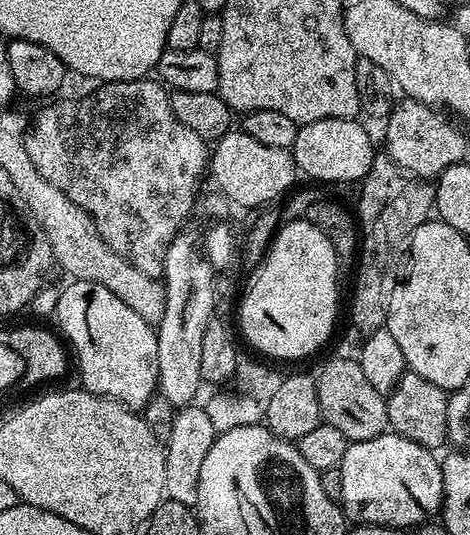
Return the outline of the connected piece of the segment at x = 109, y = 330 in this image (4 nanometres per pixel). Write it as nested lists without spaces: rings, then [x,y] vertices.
[[[71,280],[69,284],[70,286],[62,289],[58,300],[56,322],[58,321],[57,328],[68,342],[73,356],[74,353],[78,356],[78,373],[82,376],[81,388],[87,393],[112,397],[130,409],[141,411],[148,399],[152,399],[158,392],[158,335],[155,326],[140,319],[140,315],[136,315],[136,311],[132,311],[128,303],[116,299],[116,295],[112,295],[108,287],[100,287],[100,283]]]

